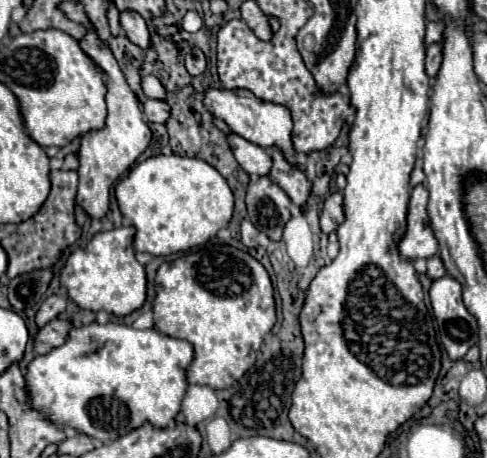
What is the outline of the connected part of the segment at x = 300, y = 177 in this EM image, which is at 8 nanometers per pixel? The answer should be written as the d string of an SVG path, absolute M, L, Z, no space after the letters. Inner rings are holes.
M270 147L268 151L272 157L272 169L268 177L272 177L272 181L276 181L298 207L304 207L312 189L312 183L308 181L306 173L300 167L286 161L278 147Z

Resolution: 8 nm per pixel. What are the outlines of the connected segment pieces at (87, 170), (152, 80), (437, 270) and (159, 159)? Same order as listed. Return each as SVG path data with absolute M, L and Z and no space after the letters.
M62 1L58 5L58 9L70 19L76 21L78 25L82 25L86 29L84 37L78 41L82 51L104 71L106 75L106 105L108 105L108 115L106 115L106 123L102 129L96 131L88 131L82 135L80 141L80 151L78 151L78 159L80 159L80 167L78 167L78 195L76 195L76 203L80 203L86 213L94 219L100 219L108 213L110 207L110 189L114 185L114 181L136 161L136 157L148 147L152 133L148 129L148 125L142 119L142 109L140 109L140 101L134 95L134 91L128 87L110 47L96 35L92 23L88 21L86 13L84 13L84 5L82 1Z
M142 75L142 91L146 97L150 99L164 99L164 87L160 85L160 81L154 75Z
M438 255L428 259L428 271L426 271L426 275L428 275L432 281L436 281L436 279L440 279L440 277L444 277L444 275L446 275L446 269L444 269L442 259L440 259Z
M154 155L138 163L122 177L114 195L120 213L134 225L134 249L150 255L172 255L206 243L226 227L234 197L224 177L206 161L180 155Z

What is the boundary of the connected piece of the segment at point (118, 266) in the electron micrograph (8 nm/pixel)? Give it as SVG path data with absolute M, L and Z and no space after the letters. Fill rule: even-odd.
M132 225L114 227L96 233L86 247L76 247L64 267L60 269L60 285L66 287L68 297L82 309L108 311L124 317L146 301L146 271L136 261L132 249Z

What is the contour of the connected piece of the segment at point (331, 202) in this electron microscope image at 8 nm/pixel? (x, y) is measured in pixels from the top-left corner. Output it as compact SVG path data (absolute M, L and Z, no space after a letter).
M330 193L324 197L324 207L320 211L320 227L322 233L332 233L338 229L340 221L344 221L344 209L342 209L342 195Z

